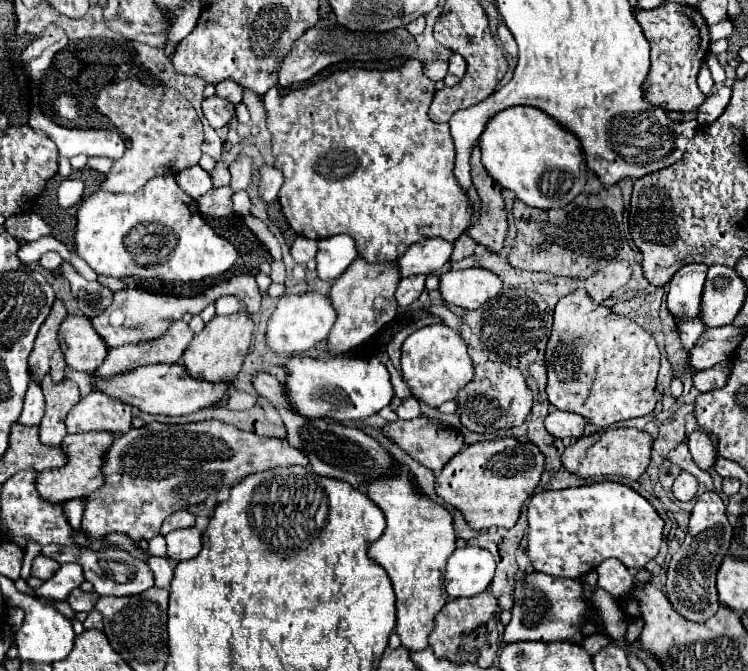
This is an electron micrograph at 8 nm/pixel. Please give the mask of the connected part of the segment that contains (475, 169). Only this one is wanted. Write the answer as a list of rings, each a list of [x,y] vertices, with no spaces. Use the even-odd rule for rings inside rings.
[[[478,144],[471,153],[470,165],[473,186],[477,188],[477,194],[481,198],[481,214],[467,232],[475,242],[491,250],[501,250],[507,234],[505,204],[501,196],[501,186],[497,186],[497,182],[493,182],[493,178],[489,178],[483,168]]]

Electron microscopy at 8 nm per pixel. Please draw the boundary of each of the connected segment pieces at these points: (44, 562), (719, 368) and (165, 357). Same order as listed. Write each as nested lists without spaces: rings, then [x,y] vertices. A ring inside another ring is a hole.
[[[39,554],[39,556],[35,556],[33,568],[31,568],[31,576],[39,578],[39,580],[49,580],[57,568],[59,568],[59,564],[55,560]]]
[[[721,362],[709,370],[703,370],[703,372],[697,372],[693,374],[693,384],[699,392],[707,392],[707,390],[717,390],[717,388],[723,388],[727,378],[729,378],[729,368],[731,362]]]
[[[177,320],[167,328],[163,336],[155,340],[125,344],[109,350],[105,362],[99,366],[95,376],[109,378],[145,364],[177,364],[193,336],[195,334],[191,332],[189,324]]]

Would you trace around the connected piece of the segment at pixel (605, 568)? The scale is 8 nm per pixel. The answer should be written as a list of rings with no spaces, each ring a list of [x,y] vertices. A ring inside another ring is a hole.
[[[607,558],[605,562],[601,562],[601,566],[595,568],[595,572],[599,576],[597,584],[607,590],[613,598],[627,594],[633,586],[633,576],[621,562],[617,562],[617,558]]]

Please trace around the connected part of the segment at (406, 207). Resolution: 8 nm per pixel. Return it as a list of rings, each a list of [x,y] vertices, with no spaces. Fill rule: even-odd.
[[[409,60],[403,64],[403,68],[395,68],[395,70],[349,68],[349,70],[333,72],[327,78],[323,78],[323,80],[319,80],[307,88],[291,88],[291,90],[287,90],[285,96],[283,96],[283,92],[279,92],[277,86],[273,86],[263,96],[263,104],[265,104],[265,112],[267,112],[267,128],[271,132],[271,152],[275,158],[275,168],[281,170],[283,178],[285,178],[283,186],[279,190],[279,202],[281,202],[281,210],[283,210],[289,226],[299,236],[303,234],[305,238],[311,238],[311,240],[329,238],[333,234],[349,234],[355,240],[359,256],[369,260],[369,262],[397,260],[397,258],[401,258],[401,254],[411,244],[425,240],[425,238],[433,238],[433,236],[449,238],[451,242],[455,242],[459,238],[459,234],[467,230],[471,210],[469,210],[467,194],[457,186],[457,182],[453,178],[453,154],[455,154],[455,150],[453,150],[453,138],[449,134],[449,126],[447,124],[435,124],[427,116],[433,94],[435,94],[435,84],[423,74],[423,64],[419,60]]]

